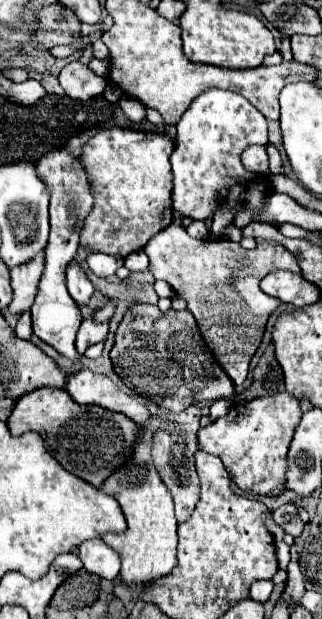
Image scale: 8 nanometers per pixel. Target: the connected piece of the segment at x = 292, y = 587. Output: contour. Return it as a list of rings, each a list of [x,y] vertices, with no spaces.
[[[295,544],[291,546],[291,562],[287,566],[287,572],[289,572],[289,580],[285,586],[285,594],[289,594],[289,598],[293,598],[293,600],[301,600],[305,586],[303,586],[303,576],[299,572],[299,552],[297,552]]]

